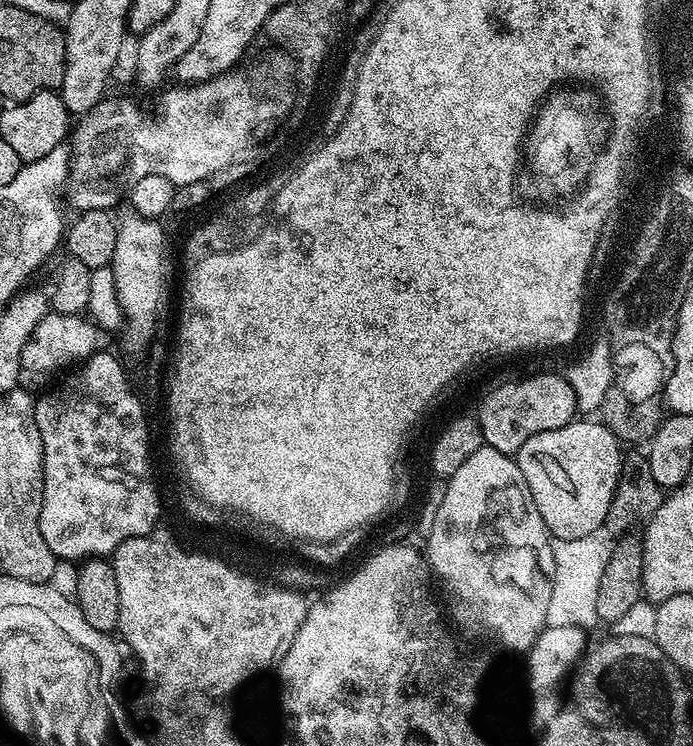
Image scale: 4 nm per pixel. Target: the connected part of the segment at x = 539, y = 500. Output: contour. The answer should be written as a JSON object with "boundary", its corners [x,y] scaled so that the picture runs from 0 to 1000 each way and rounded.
{"boundary":[[[854,560],[840,562],[846,563],[833,562],[805,576],[771,582],[742,611],[746,625],[753,630],[753,641],[759,641],[759,651],[765,651],[765,662],[776,689],[782,689],[785,704],[804,724],[860,718],[866,713],[864,708],[873,706],[895,639],[896,591],[870,567],[860,564],[859,568]]]}

